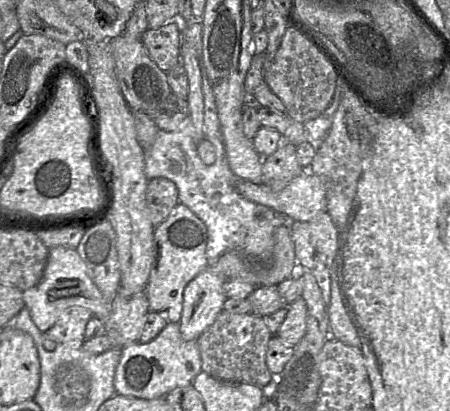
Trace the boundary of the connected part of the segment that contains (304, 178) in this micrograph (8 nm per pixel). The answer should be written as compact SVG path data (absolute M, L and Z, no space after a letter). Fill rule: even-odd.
M304 172L294 178L284 189L274 192L264 184L254 184L244 179L237 179L236 191L246 200L271 207L285 215L290 221L314 221L327 212L326 191L321 179L310 172Z

